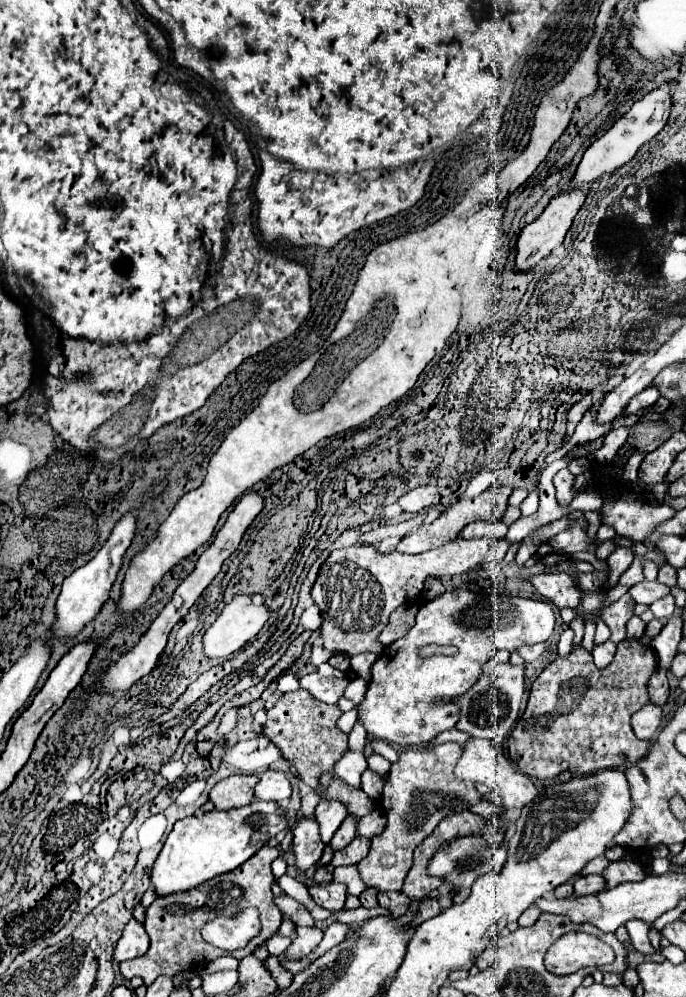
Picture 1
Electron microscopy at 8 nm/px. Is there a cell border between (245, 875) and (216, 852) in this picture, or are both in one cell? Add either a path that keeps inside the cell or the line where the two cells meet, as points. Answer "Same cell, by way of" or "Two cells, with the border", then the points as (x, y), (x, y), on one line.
Two cells, with the border (208, 881), (223, 876), (225, 873), (230, 873), (233, 869), (238, 869), (239, 865), (246, 864), (259, 851)

